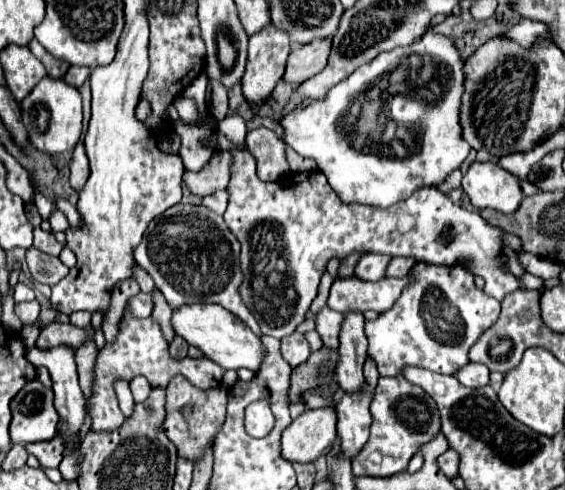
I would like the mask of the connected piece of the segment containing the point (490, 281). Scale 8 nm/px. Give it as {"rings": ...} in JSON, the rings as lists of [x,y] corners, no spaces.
{"rings":[[[228,115],[218,121],[218,131],[226,135],[226,139],[236,145],[230,155],[230,183],[228,191],[228,209],[224,213],[224,221],[228,223],[230,231],[238,237],[242,253],[240,253],[240,269],[244,281],[240,283],[240,297],[244,305],[250,309],[254,319],[258,321],[264,335],[282,339],[304,321],[306,311],[310,309],[312,299],[316,297],[318,283],[326,265],[332,257],[344,261],[348,255],[368,255],[380,253],[388,257],[412,257],[416,261],[426,261],[440,267],[464,267],[472,275],[480,275],[485,281],[484,292],[490,297],[502,301],[502,297],[510,291],[522,289],[520,277],[508,273],[502,267],[502,247],[504,247],[504,229],[490,225],[486,219],[480,217],[478,211],[468,211],[450,201],[448,195],[438,191],[436,187],[422,187],[414,191],[408,199],[390,205],[388,209],[362,205],[362,203],[344,203],[338,193],[330,187],[326,175],[322,171],[306,171],[306,173],[292,173],[282,181],[264,183],[256,177],[254,157],[244,149],[246,139],[246,123],[240,115]]]}

